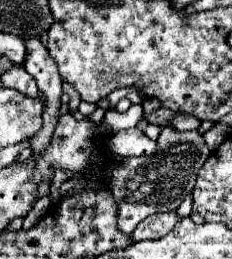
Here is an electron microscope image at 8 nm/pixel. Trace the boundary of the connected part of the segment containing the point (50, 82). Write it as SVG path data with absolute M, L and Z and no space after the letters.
M22 35L22 41L26 45L26 61L24 69L36 79L38 89L46 95L44 103L44 125L42 129L32 137L30 147L34 153L42 153L54 133L54 127L58 125L58 109L60 109L60 97L62 97L62 79L58 73L58 67L54 59L50 57L48 49L40 43L36 35Z

